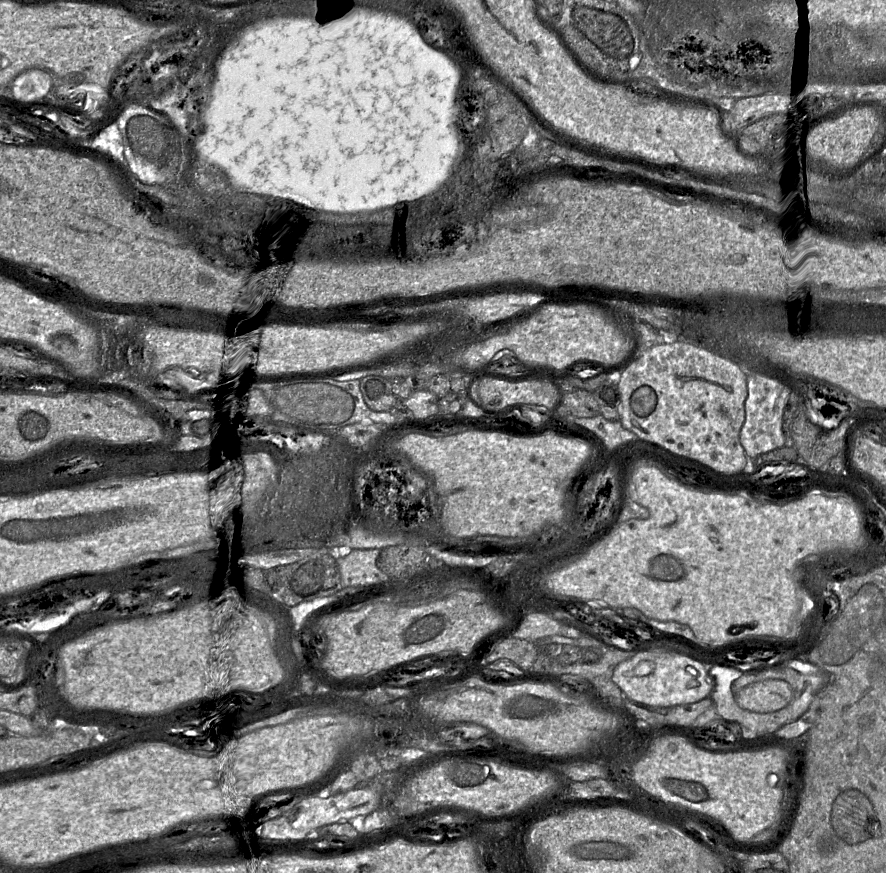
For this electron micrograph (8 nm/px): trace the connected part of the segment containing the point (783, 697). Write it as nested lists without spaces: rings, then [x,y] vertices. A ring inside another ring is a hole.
[[[767,679],[742,688],[734,695],[734,700],[744,710],[770,713],[785,708],[792,697],[793,691],[787,682]]]

